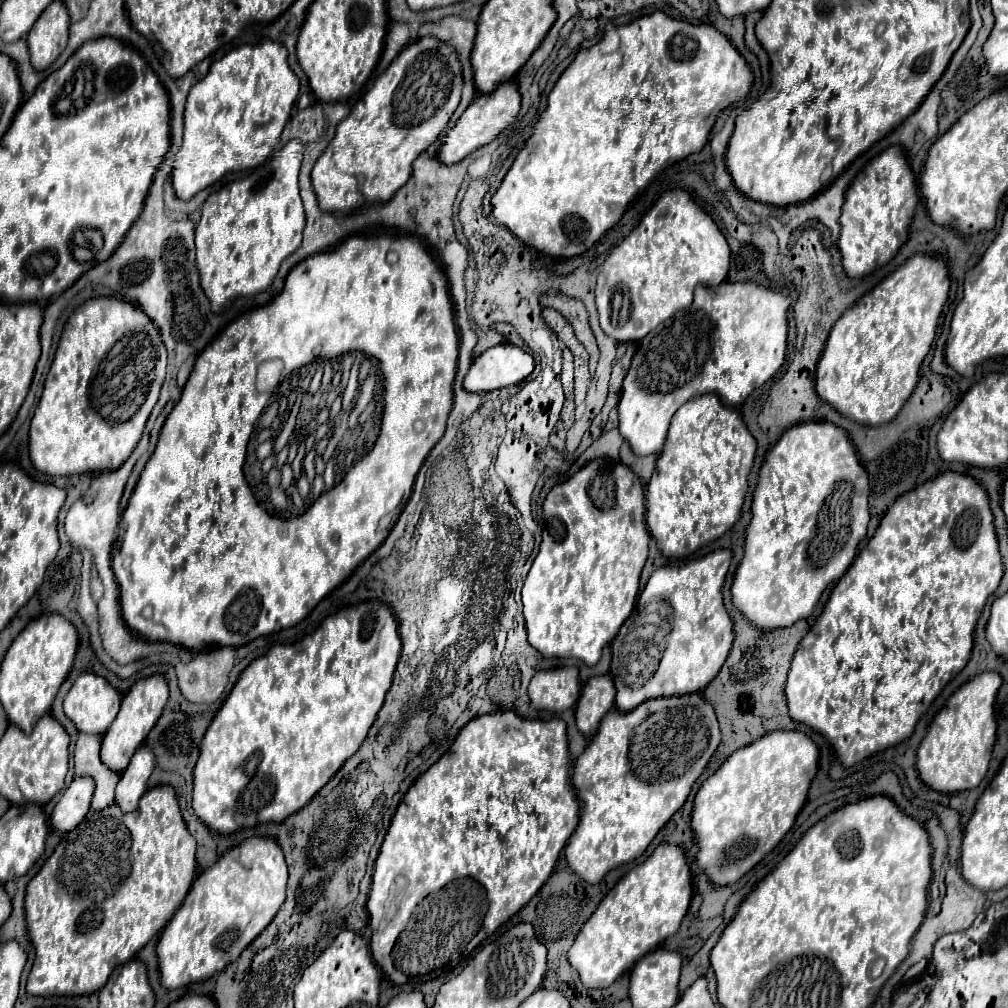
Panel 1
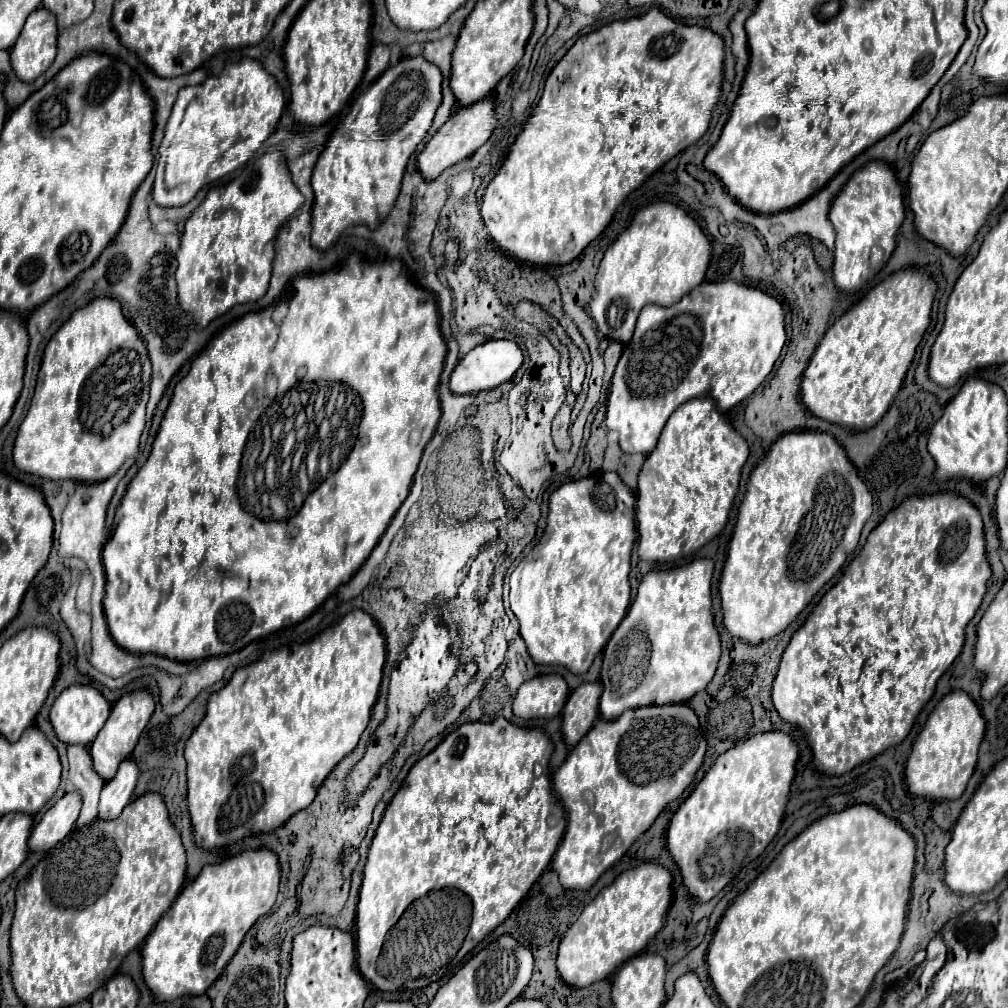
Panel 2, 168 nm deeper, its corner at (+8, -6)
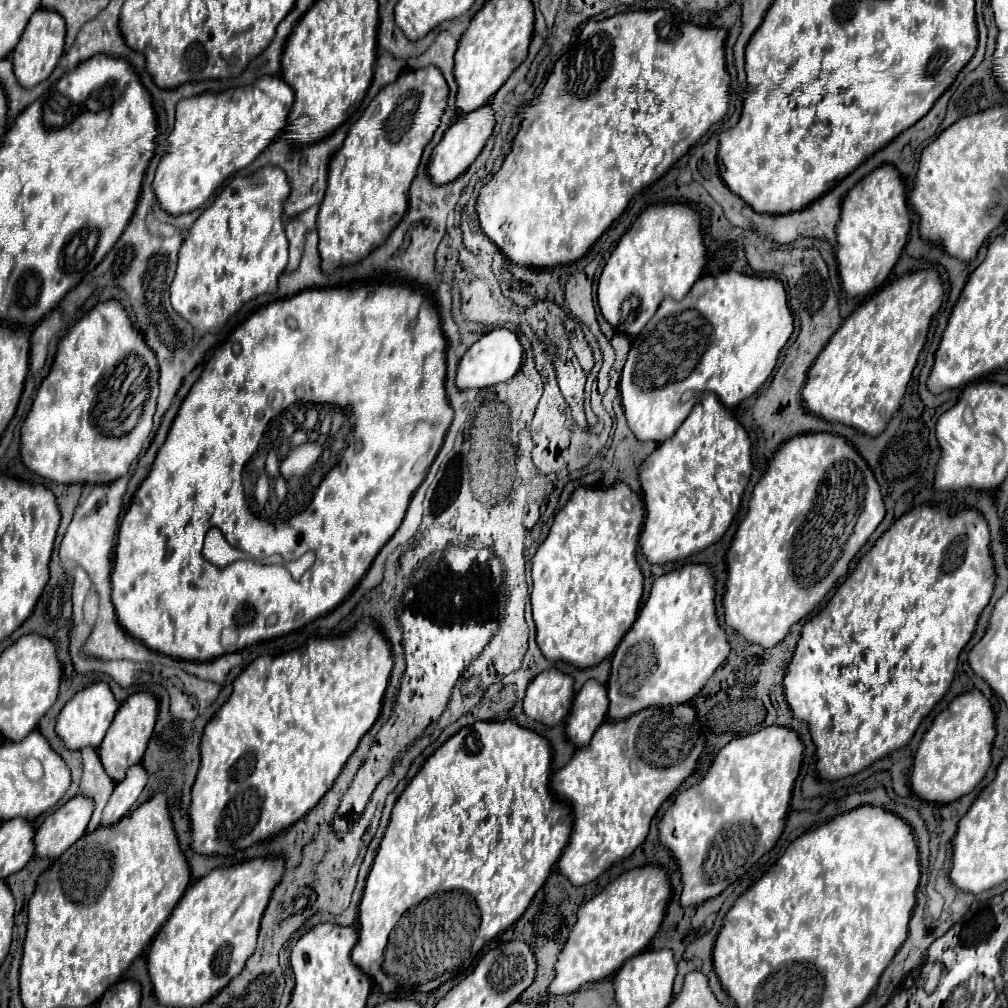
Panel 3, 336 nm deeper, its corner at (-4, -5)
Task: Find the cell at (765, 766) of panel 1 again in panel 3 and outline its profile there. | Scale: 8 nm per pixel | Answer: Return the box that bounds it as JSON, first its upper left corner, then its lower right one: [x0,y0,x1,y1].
[658,726,804,906]

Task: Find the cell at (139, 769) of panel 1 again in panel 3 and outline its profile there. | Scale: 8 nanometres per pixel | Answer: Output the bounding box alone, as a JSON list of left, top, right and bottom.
[102,764,148,826]

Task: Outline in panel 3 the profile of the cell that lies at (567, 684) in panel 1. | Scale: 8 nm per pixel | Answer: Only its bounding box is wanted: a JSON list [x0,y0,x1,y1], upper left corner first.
[524,668,574,726]

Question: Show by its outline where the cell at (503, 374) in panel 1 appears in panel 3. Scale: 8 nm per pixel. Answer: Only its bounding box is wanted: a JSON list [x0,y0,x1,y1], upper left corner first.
[456,328,524,390]

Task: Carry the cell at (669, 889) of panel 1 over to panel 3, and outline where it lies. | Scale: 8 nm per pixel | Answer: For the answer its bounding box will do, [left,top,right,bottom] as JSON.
[548,866,670,994]

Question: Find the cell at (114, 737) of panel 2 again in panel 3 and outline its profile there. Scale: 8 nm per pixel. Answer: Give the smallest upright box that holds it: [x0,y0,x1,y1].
[98,692,158,782]

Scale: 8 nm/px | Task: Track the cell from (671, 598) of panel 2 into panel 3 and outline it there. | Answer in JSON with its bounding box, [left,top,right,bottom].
[610,564,730,720]

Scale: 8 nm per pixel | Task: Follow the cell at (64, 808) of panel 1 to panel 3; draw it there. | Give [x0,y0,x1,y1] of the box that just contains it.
[36,796,94,858]

